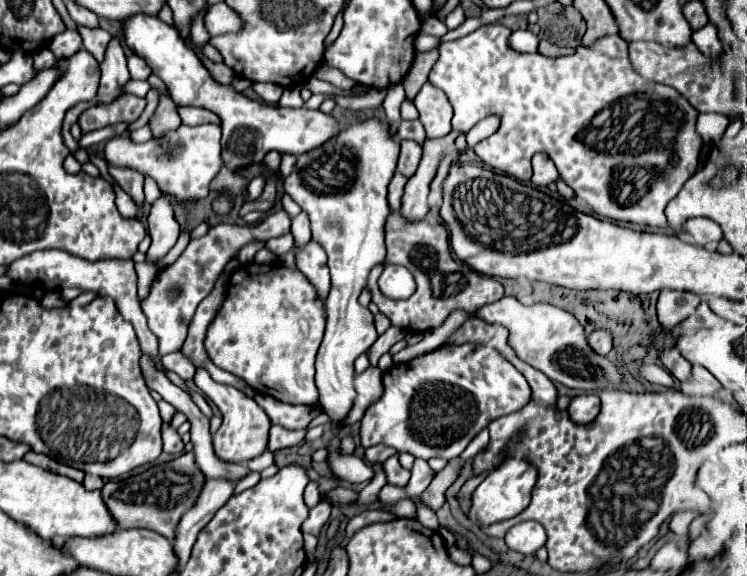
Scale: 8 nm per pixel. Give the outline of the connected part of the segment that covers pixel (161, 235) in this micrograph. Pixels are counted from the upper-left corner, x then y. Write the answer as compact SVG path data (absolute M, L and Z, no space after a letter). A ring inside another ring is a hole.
M161 195L161 199L153 203L151 213L147 217L147 227L153 239L147 251L147 261L155 265L169 253L169 249L179 237L179 223L173 217L173 203L169 195Z

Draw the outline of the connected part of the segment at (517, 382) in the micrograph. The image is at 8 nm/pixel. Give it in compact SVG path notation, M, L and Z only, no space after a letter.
M453 345L441 347L431 353L415 357L409 365L393 367L383 377L383 395L373 403L361 419L361 445L385 443L399 453L411 453L413 457L429 461L431 457L453 459L463 453L467 443L483 429L489 421L523 409L531 399L531 387L527 379L503 359L493 347L487 345Z

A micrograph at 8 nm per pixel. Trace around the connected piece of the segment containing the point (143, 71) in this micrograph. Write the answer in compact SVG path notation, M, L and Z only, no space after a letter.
M129 53L127 55L127 65L129 65L129 73L131 73L131 79L149 79L149 75L151 75L151 71L149 71L149 65L141 59L141 57L137 57L137 55L133 55L133 53Z

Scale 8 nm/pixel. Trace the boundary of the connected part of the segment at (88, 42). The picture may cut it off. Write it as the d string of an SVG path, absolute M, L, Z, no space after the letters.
M79 27L79 35L83 37L83 49L87 49L97 59L97 63L101 63L105 57L105 51L107 51L107 43L111 41L111 35L107 31L103 31L101 27L97 27L97 29Z

